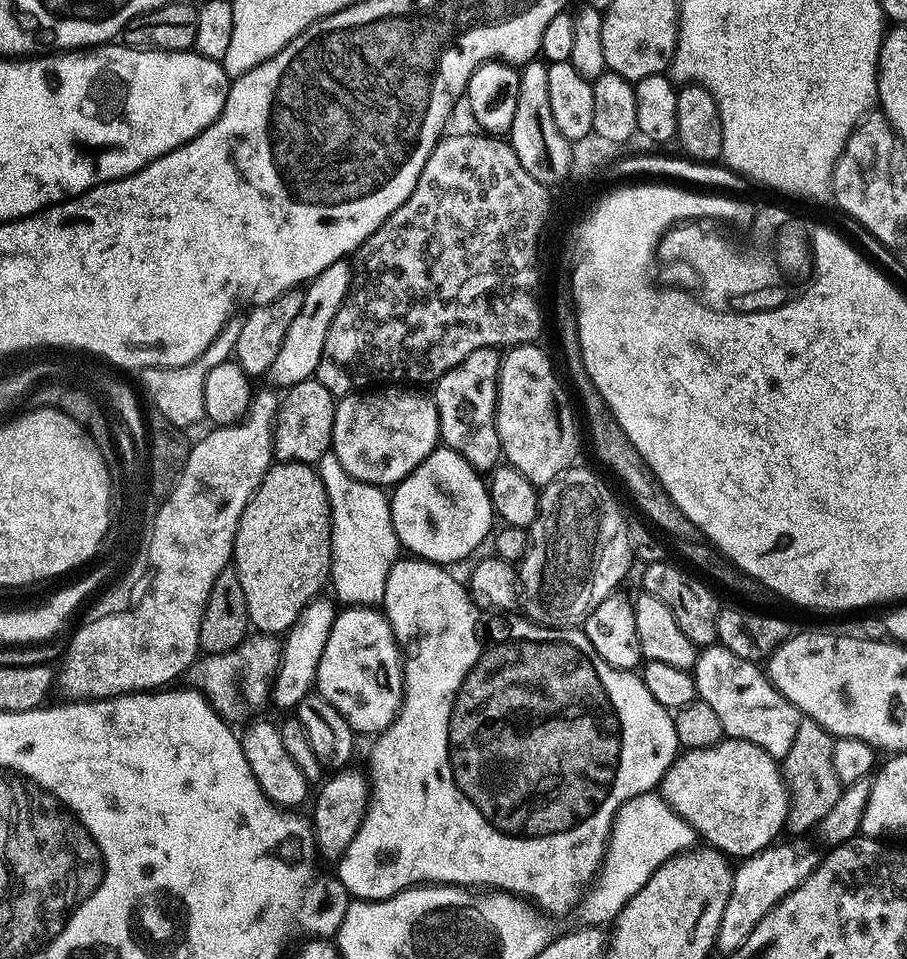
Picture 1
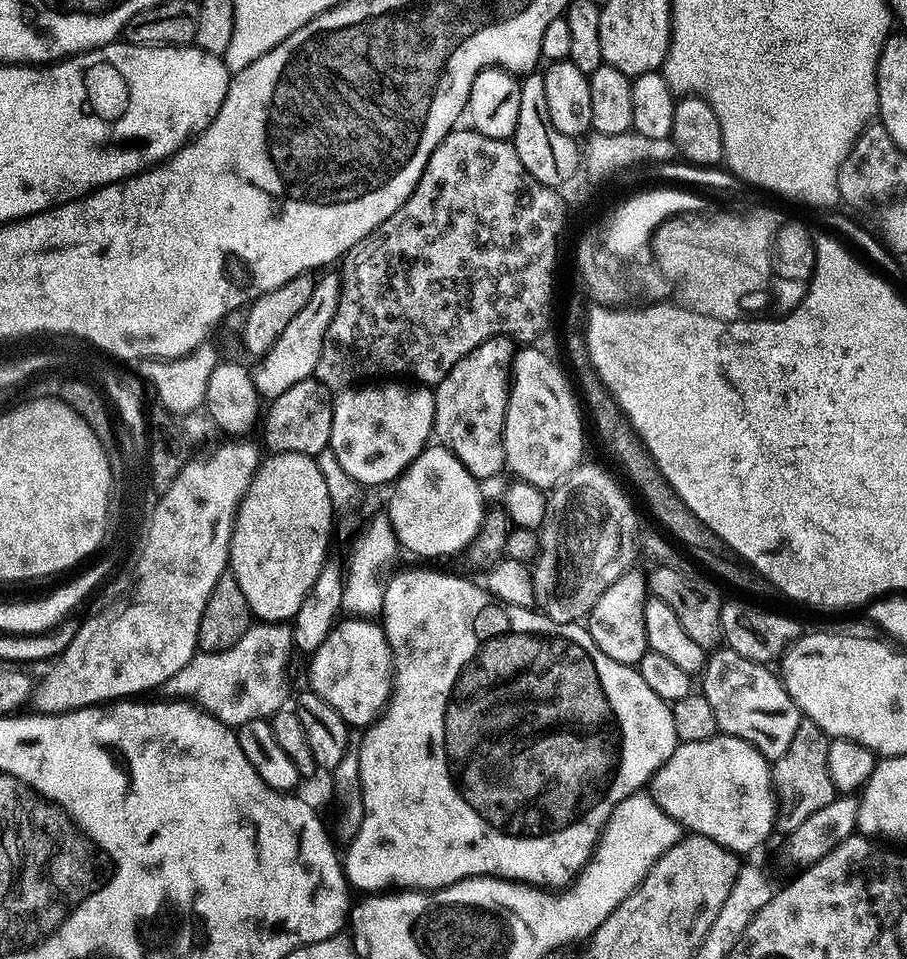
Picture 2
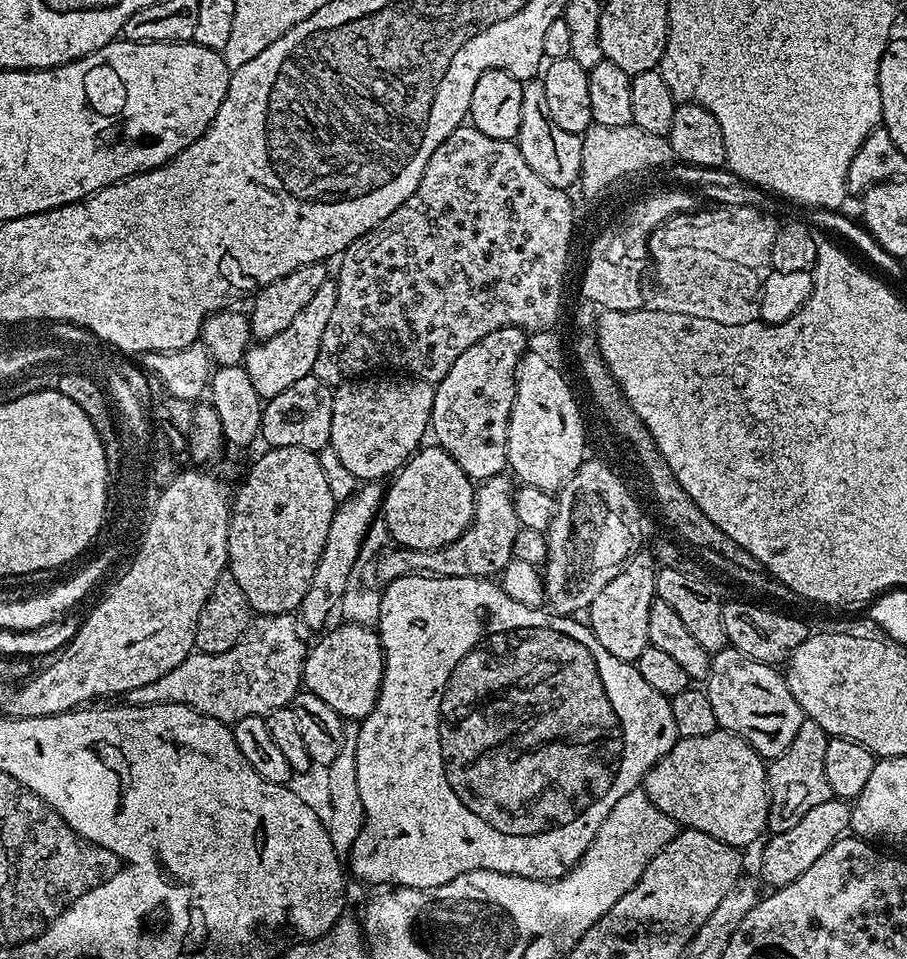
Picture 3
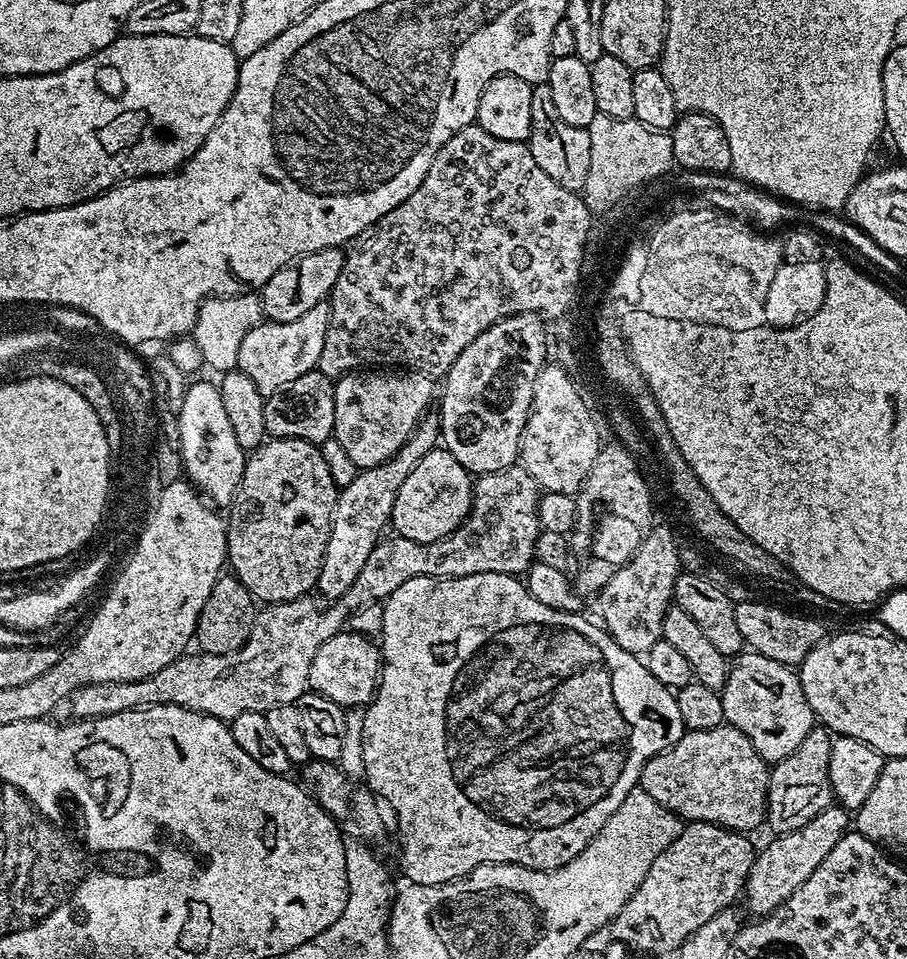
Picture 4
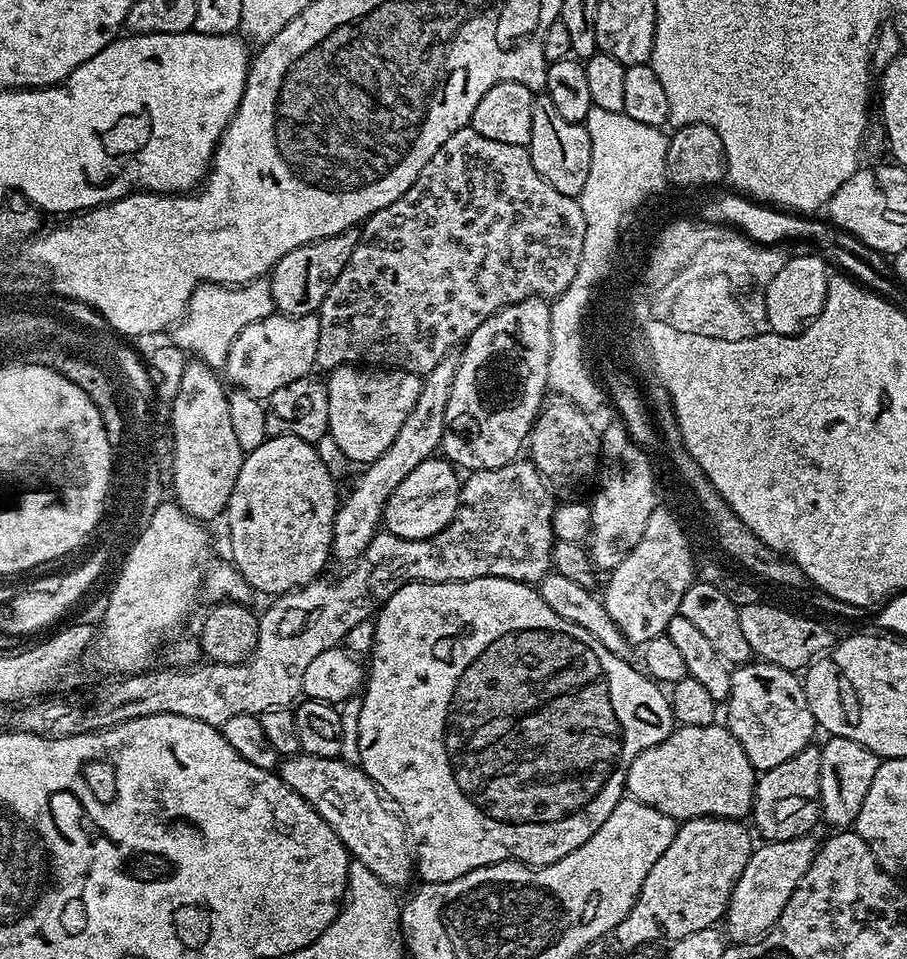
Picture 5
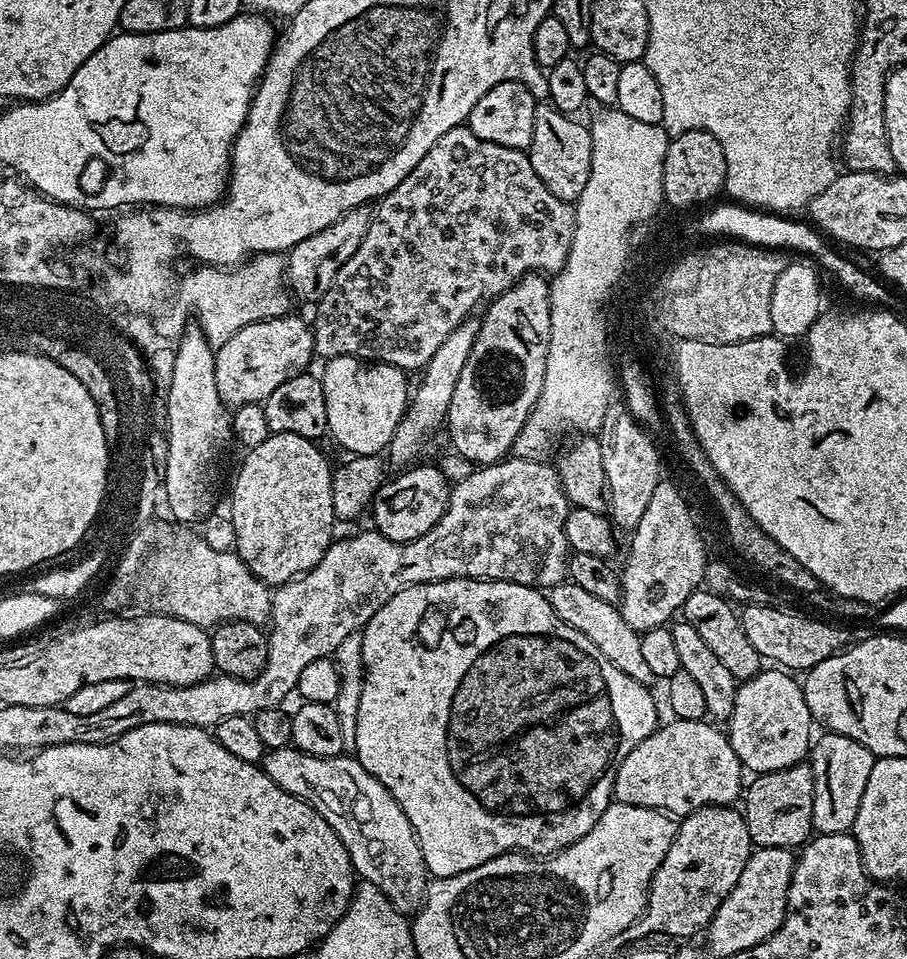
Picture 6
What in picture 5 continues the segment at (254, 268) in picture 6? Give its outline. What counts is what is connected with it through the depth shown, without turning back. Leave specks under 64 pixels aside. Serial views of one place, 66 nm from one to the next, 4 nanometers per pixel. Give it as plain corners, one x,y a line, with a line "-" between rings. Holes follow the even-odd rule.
261,278
252,281
251,284
239,286
199,283
193,288
192,297
188,300
188,309
184,311
182,317
188,321
188,324
185,324
182,319
179,321
184,325
184,332
180,332
180,349
183,349
185,353
191,354
193,357
199,358
213,370
223,369
234,338
238,338
238,334
242,334
242,330
246,326
250,326
259,320
264,320
273,315
273,312
271,290
267,279

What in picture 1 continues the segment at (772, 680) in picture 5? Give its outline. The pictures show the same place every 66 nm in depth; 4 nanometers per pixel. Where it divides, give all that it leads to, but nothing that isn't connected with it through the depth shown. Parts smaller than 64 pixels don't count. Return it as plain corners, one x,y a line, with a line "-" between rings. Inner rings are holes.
708,646
696,657
694,675
696,695
718,714
725,737
756,744
774,758
783,758
790,750
802,713
772,685
759,663
738,658
738,654
725,648

